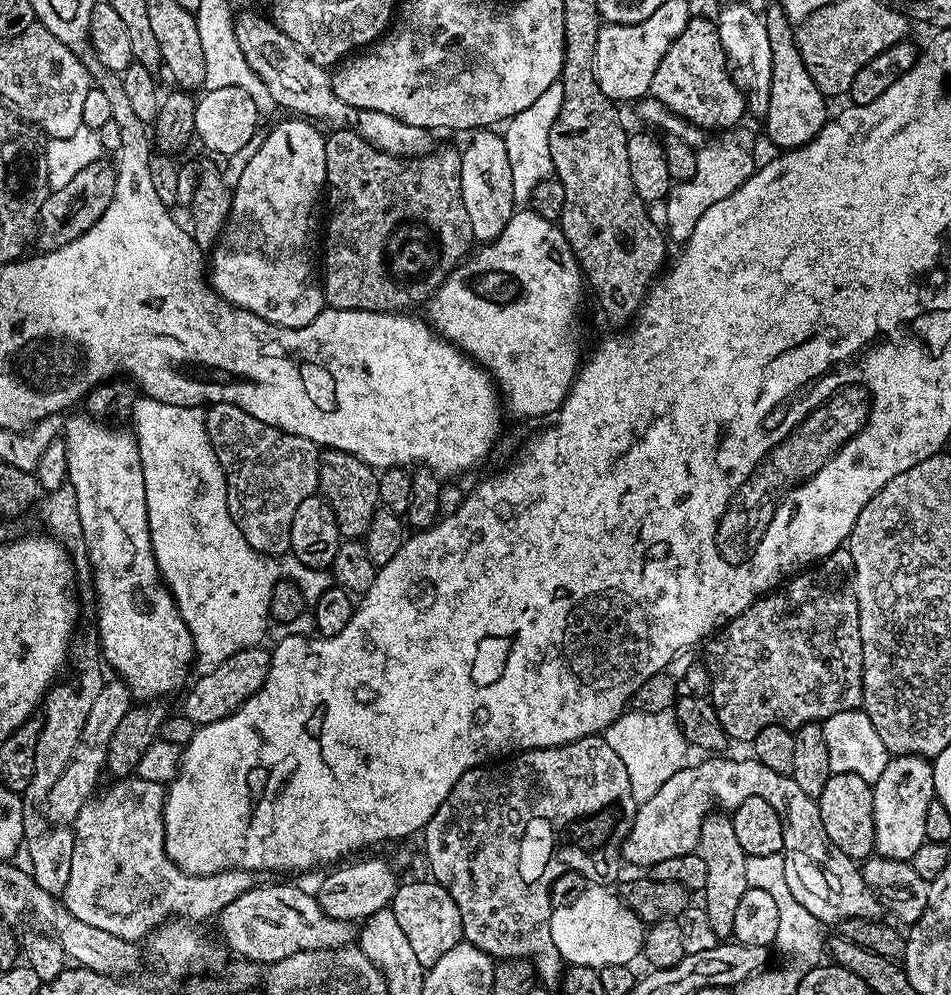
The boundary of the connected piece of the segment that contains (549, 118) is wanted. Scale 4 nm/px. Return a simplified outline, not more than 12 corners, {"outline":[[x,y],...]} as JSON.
{"outline":[[560,83],[503,125],[517,205],[553,175]]}

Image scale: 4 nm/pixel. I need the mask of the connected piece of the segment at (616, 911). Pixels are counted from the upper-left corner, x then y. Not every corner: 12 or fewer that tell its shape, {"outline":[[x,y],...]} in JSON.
{"outline":[[585,887],[552,908],[565,965],[602,969],[641,955],[646,925],[619,895]]}

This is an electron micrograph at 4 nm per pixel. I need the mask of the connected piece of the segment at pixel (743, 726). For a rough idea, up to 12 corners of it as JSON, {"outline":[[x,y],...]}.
{"outline":[[834,549],[702,656],[729,741],[864,703],[854,558]]}

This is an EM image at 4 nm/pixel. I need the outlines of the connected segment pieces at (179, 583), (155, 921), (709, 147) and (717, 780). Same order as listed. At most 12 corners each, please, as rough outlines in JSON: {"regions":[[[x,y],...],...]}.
{"regions":[[[203,407],[130,415],[160,576],[194,668],[265,643],[282,577],[334,584],[246,542]],[[135,774],[88,801],[62,904],[143,941],[219,917],[250,872],[152,860],[165,785]],[[744,126],[696,153],[694,174],[666,197],[666,236],[698,218],[758,167]],[[708,756],[637,807],[623,859],[697,851],[715,807],[783,818],[784,875],[824,926],[877,919],[819,803],[755,757]]]}

